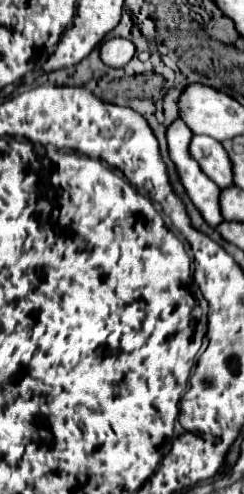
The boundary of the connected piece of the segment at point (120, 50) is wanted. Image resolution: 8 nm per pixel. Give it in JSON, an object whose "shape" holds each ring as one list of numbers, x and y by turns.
{"shape":[[121,37,109,39,99,47,99,57,109,67,123,67,133,57,133,43,129,43,129,39,121,39]]}

